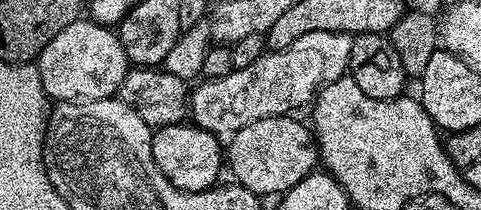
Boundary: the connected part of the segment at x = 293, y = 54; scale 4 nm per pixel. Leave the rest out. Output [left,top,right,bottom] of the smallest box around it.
[188,31,354,137]

